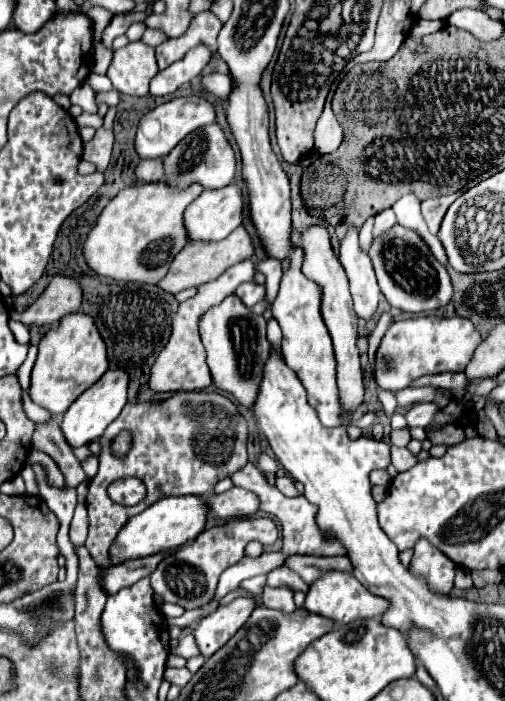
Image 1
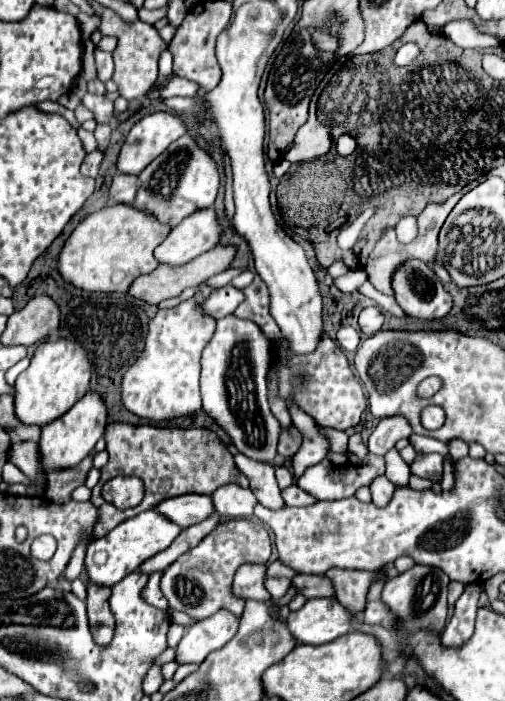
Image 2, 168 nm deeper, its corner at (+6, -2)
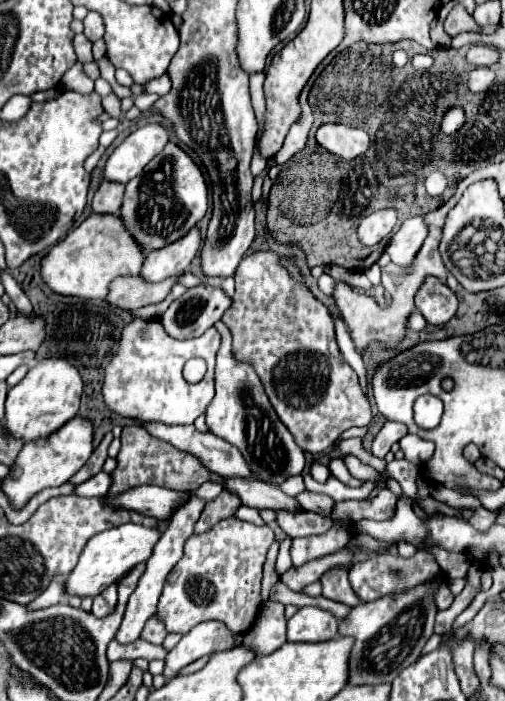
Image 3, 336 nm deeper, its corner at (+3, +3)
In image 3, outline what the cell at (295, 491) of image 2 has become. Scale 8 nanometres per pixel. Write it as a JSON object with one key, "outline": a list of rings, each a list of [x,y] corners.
{"outline":[[[311,491],[299,493],[297,501],[301,503],[303,509],[311,509],[313,513],[319,513],[319,515],[325,515],[325,517],[331,517],[331,511],[333,511],[333,505],[335,505],[333,499],[323,497],[319,493],[311,493]]]}

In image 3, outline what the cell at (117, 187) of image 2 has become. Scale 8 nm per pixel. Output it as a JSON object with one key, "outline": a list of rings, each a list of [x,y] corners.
{"outline":[[[103,181],[93,195],[93,203],[91,203],[93,213],[97,213],[97,215],[117,215],[119,205],[123,201],[123,193],[125,193],[123,185]]]}

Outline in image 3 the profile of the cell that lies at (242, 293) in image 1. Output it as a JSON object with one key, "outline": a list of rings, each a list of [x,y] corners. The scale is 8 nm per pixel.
{"outline":[[[201,283],[175,299],[167,313],[159,317],[159,323],[163,325],[165,333],[175,339],[193,339],[203,335],[205,329],[213,327],[229,305],[231,297],[227,297],[221,287]]]}

